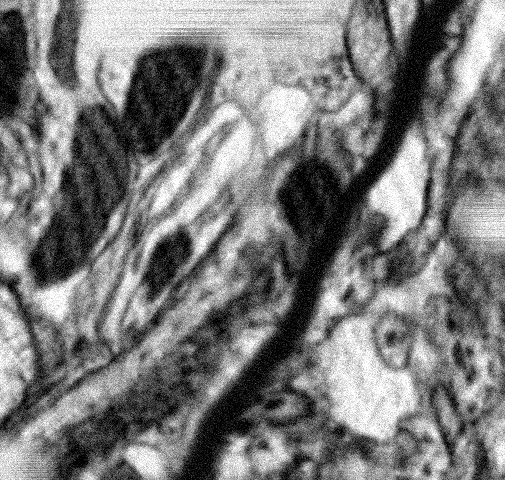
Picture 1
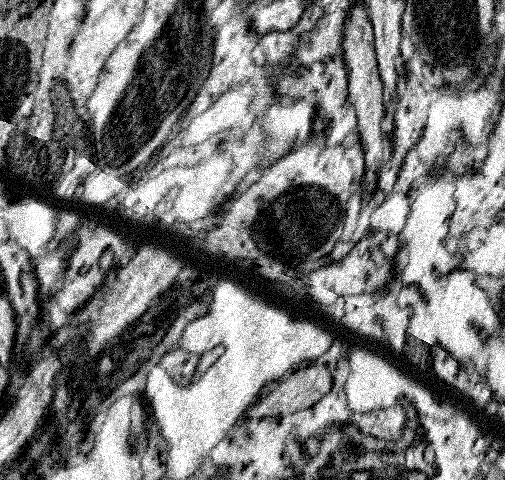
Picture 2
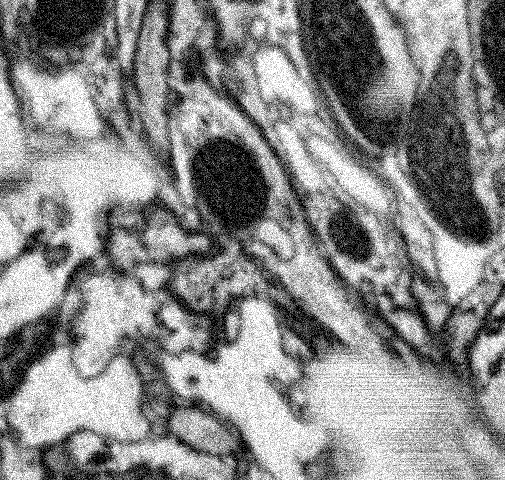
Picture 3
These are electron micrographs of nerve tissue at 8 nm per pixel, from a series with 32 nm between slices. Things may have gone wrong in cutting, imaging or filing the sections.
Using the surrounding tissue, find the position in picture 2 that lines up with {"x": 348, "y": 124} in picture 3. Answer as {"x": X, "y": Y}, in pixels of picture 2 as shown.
{"x": 149, "y": 148}

